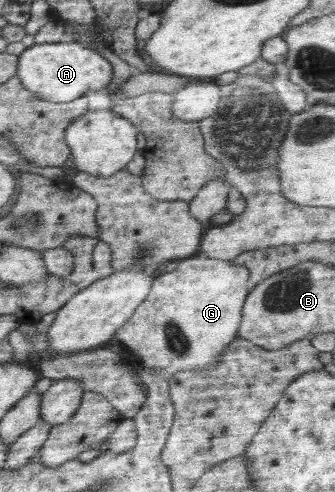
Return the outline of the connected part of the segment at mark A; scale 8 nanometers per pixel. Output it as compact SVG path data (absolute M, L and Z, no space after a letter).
M77 41L68 43L35 43L27 47L19 55L17 77L21 79L21 86L33 92L42 99L54 103L64 103L84 96L85 92L101 90L111 82L113 70L111 63L93 48L87 48Z

